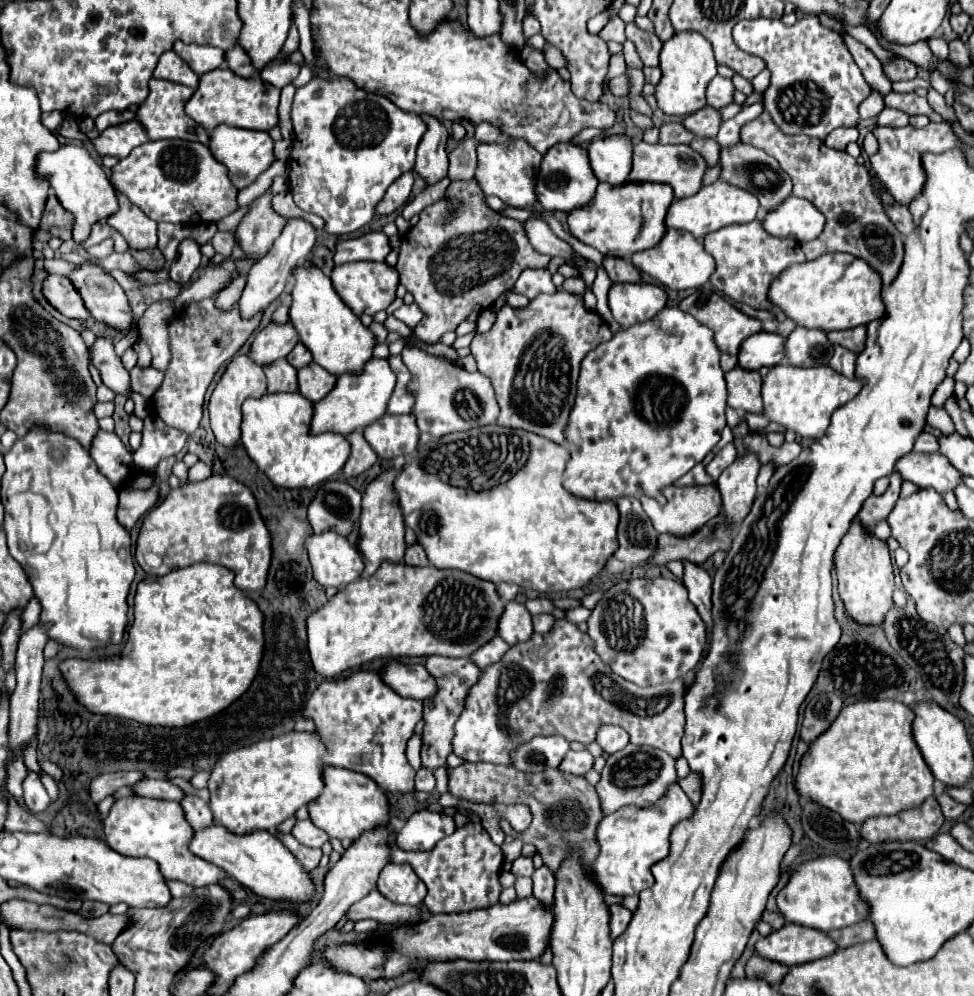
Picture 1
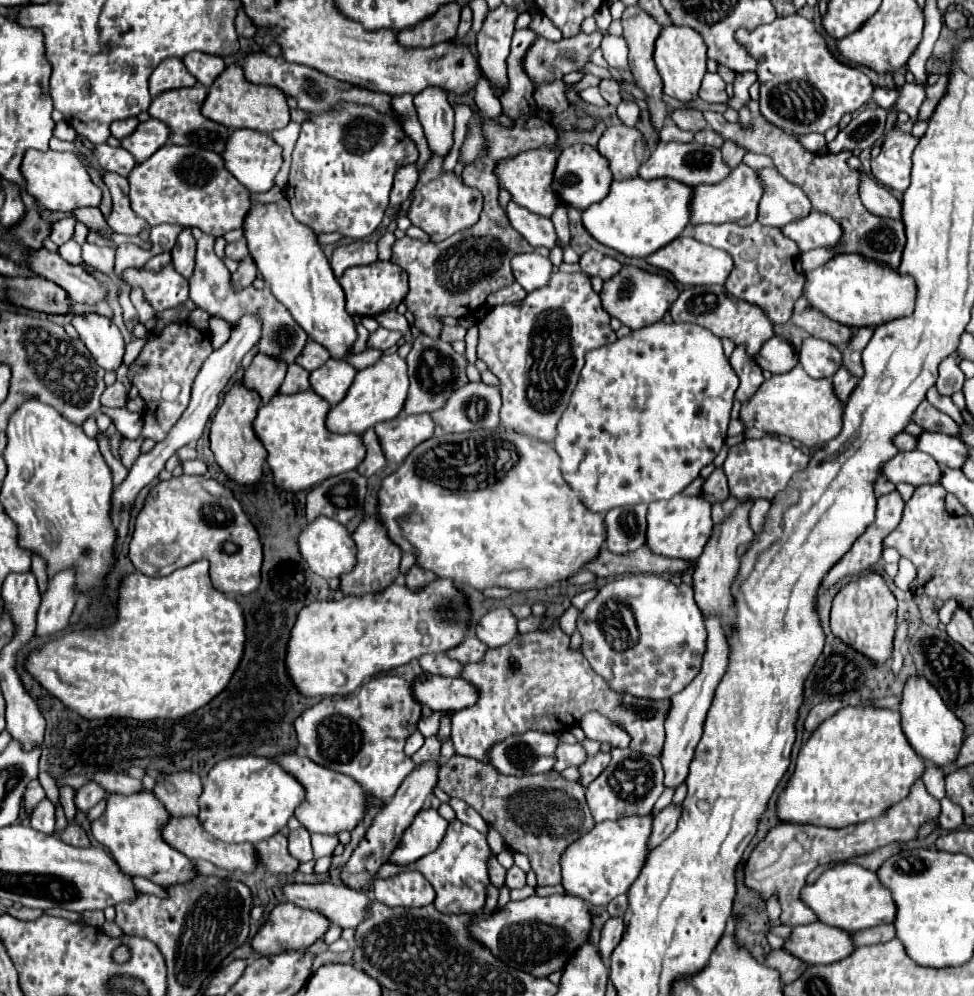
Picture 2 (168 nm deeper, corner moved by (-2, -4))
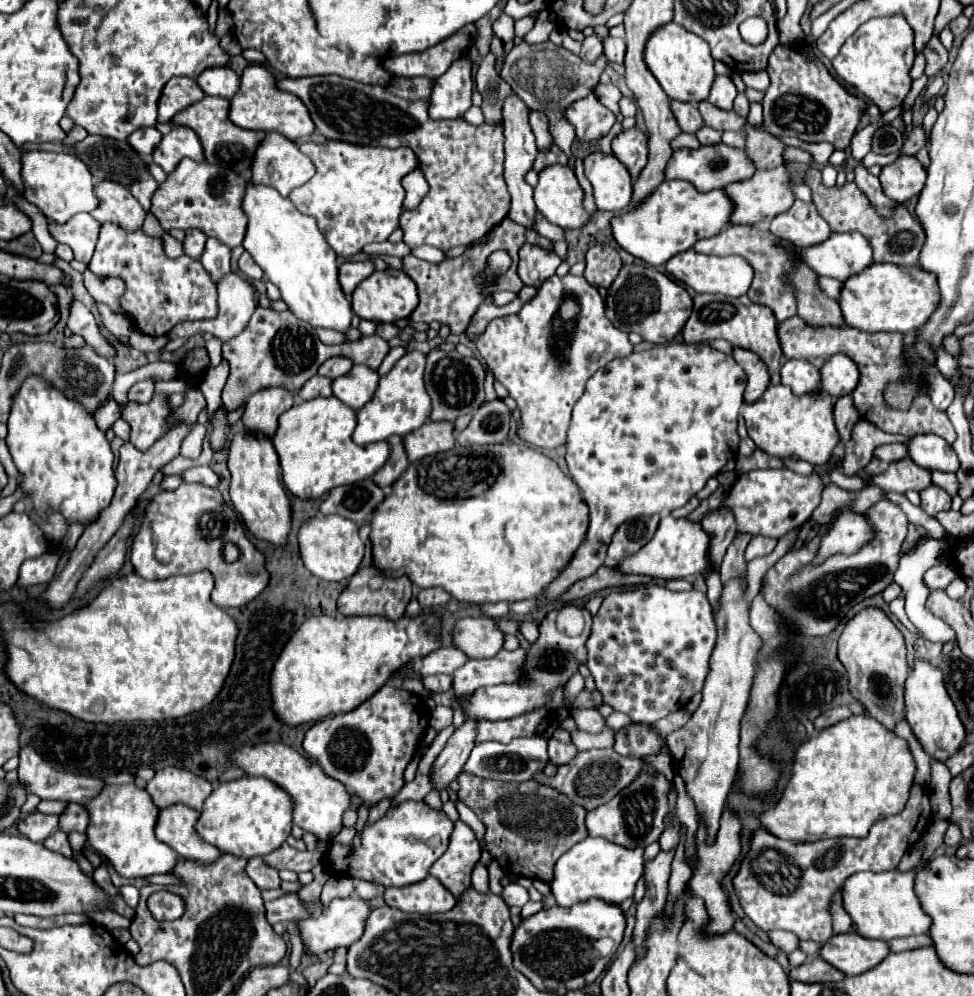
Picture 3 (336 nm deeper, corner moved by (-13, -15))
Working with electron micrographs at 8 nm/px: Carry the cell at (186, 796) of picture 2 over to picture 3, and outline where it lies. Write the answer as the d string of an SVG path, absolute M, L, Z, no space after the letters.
M165 767L157 771L153 781L147 783L147 793L159 809L181 803L201 811L203 801L211 795L211 791L213 785L207 779L177 767Z

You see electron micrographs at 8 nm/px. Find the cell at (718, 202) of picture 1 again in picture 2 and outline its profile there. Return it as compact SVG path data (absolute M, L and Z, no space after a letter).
M742 162L724 180L716 182L716 184L698 184L698 188L694 188L692 224L736 222L740 226L748 226L756 220L756 212L758 212L762 194L764 194L764 188L762 188L762 180L760 180L758 172Z

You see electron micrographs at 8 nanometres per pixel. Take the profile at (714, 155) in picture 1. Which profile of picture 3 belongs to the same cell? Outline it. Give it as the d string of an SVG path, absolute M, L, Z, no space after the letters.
M703 127L703 129L699 129L695 137L699 139L699 143L701 143L701 145L721 143L721 133L719 133L719 131L715 131L715 129L711 129L711 127Z

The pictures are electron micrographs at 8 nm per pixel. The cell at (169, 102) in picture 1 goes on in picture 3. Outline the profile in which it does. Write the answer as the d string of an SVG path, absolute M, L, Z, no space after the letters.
M203 97L201 101L189 105L185 111L179 111L171 119L171 123L189 127L197 133L197 137L201 139L207 163L213 163L213 165L219 165L219 167L229 167L229 169L237 171L239 175L243 175L245 179L249 179L249 163L253 159L253 153L255 153L259 141L265 137L265 133L263 131L247 131L247 129L241 129L241 127L233 125L227 117L227 111L229 111L229 101L227 99Z

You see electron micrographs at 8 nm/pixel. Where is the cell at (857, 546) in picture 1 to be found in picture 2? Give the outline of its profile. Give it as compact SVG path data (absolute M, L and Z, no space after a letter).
M868 572L844 586L832 602L830 630L852 650L870 658L876 666L888 662L892 658L892 642L896 632L896 598L892 596L886 580L874 572Z

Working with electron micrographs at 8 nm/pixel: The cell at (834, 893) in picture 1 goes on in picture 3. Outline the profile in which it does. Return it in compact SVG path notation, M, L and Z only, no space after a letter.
M913 871L897 873L857 873L851 875L843 885L843 907L849 913L857 933L867 939L895 939L921 935L929 929L929 917L919 907L919 901L913 891Z

